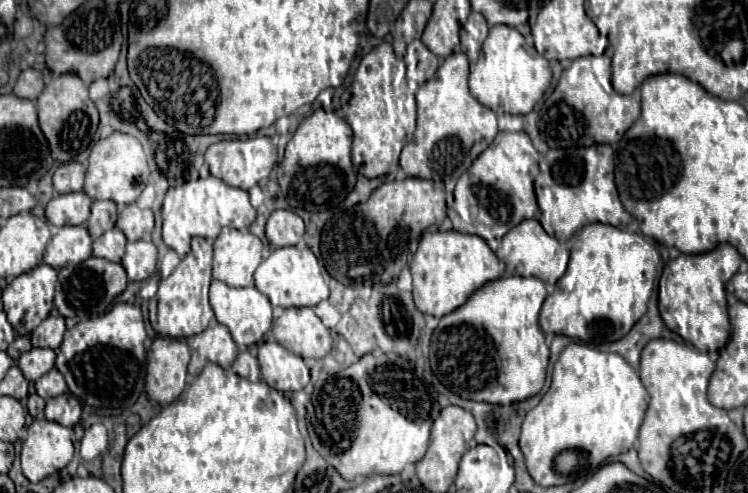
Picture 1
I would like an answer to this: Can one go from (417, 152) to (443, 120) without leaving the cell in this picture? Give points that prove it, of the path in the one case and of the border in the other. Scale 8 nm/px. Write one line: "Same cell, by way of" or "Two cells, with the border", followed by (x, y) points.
Same cell, by way of (436, 131)

